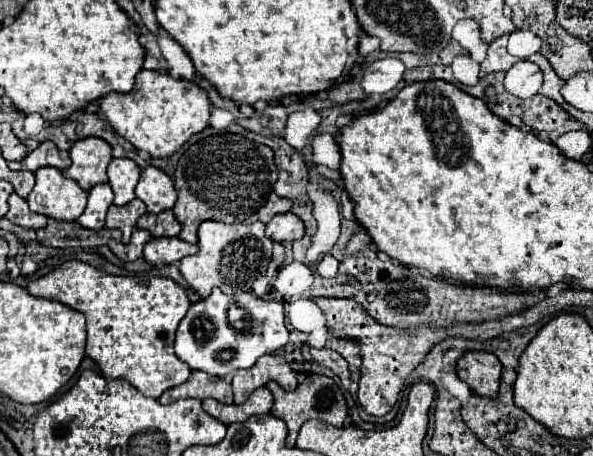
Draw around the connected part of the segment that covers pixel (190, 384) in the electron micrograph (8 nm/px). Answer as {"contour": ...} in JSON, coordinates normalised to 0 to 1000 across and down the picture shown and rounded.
{"contour":[[[324,814],[320,831],[293,853],[283,853],[270,879],[280,888],[283,871],[290,879],[297,875],[310,875],[310,871],[331,871],[331,875],[368,875],[371,884],[391,884],[391,849],[371,831],[371,827],[358,827],[347,822],[344,814]]]}

